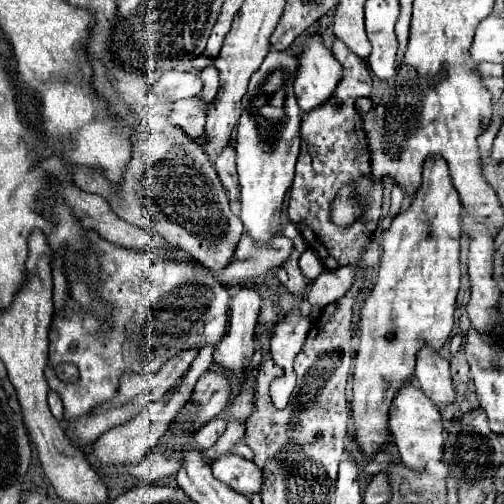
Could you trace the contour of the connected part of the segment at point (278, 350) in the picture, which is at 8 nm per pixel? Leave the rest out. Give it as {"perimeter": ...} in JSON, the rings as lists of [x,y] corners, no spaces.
{"perimeter":[[[294,308],[290,314],[286,314],[286,318],[278,322],[272,330],[270,340],[272,360],[284,370],[290,370],[296,356],[300,354],[300,348],[304,346],[308,330],[310,330],[308,316],[302,316],[300,308]]]}

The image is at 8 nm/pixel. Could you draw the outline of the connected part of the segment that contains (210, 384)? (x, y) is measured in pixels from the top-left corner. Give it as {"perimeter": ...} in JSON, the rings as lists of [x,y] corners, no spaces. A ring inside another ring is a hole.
{"perimeter":[[[212,370],[204,372],[196,382],[192,400],[200,404],[198,416],[192,422],[192,428],[198,430],[200,426],[204,426],[206,422],[216,418],[230,406],[230,400],[232,400],[230,378],[224,372],[212,372]]]}

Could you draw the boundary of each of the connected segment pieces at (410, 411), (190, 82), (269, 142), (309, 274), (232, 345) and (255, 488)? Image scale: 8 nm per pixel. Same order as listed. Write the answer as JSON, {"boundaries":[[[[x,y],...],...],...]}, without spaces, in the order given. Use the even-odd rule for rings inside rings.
{"boundaries":[[[[414,380],[404,382],[404,386],[398,390],[396,398],[392,400],[390,406],[390,434],[398,446],[400,458],[406,466],[414,470],[422,470],[428,460],[440,460],[442,456],[442,446],[444,446],[444,428],[440,422],[440,412],[438,408],[420,392],[420,386]]],[[[166,70],[162,72],[162,78],[154,84],[152,88],[158,96],[170,98],[170,100],[180,100],[180,98],[190,98],[202,92],[202,80],[198,72],[180,72],[180,70]]],[[[272,50],[262,62],[262,66],[252,74],[248,92],[242,100],[242,116],[240,116],[238,132],[236,132],[236,152],[238,152],[236,164],[238,164],[240,192],[242,192],[240,194],[240,202],[242,202],[240,220],[244,222],[246,234],[256,242],[268,242],[278,234],[284,196],[292,184],[296,158],[300,154],[300,116],[302,112],[298,108],[296,94],[292,90],[294,74],[296,74],[296,54],[292,54],[290,50],[284,50],[284,52]]],[[[306,250],[302,256],[300,256],[300,268],[304,272],[306,278],[310,278],[312,282],[322,274],[324,266],[320,264],[320,258],[316,258],[316,252],[312,250]]],[[[240,286],[232,294],[230,304],[230,328],[222,342],[216,346],[214,362],[222,364],[226,370],[242,376],[242,370],[250,364],[256,350],[254,326],[260,310],[260,294],[254,288]]],[[[224,454],[216,458],[214,476],[244,496],[260,492],[262,488],[260,468],[238,454]]]]}

